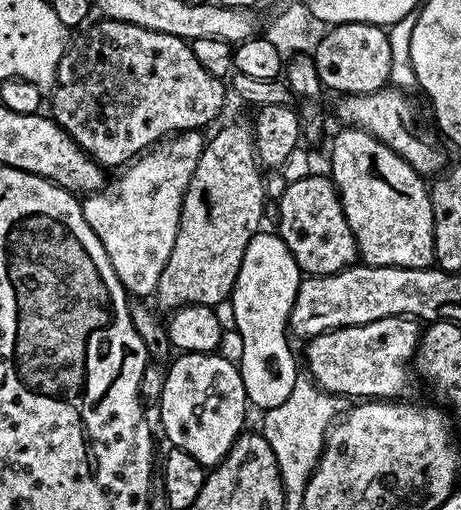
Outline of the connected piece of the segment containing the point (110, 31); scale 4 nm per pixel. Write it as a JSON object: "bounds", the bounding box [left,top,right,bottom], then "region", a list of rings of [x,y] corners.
{"bounds":[50,18,230,169],"region":[[[100,18],[97,21],[93,28],[85,27],[79,33],[81,36],[69,43],[58,62],[56,83],[50,92],[51,115],[87,156],[105,169],[119,169],[173,134],[204,130],[207,124],[217,123],[215,120],[224,103],[230,99],[229,89],[221,77],[210,74],[210,70],[194,58],[189,41],[121,20]]]}

